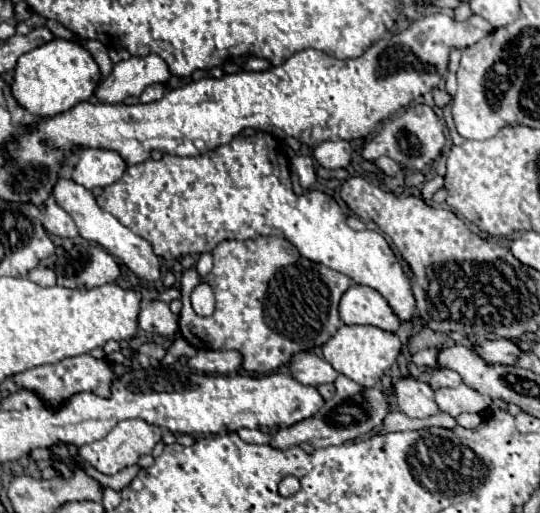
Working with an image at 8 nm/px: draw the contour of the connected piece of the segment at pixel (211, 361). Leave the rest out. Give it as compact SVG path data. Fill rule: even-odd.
M201 349L195 357L189 359L187 365L201 373L215 373L215 375L229 375L241 369L243 357L239 351L211 351Z

